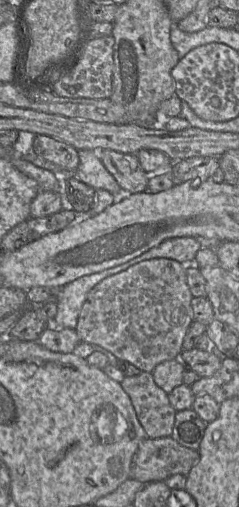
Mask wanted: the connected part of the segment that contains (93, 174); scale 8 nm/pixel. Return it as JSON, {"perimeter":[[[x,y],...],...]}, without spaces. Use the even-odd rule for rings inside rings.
{"perimeter":[[[78,150],[78,154],[79,166],[73,174],[75,178],[95,190],[107,190],[113,196],[122,196],[124,194],[116,179],[105,168],[93,150]]]}

